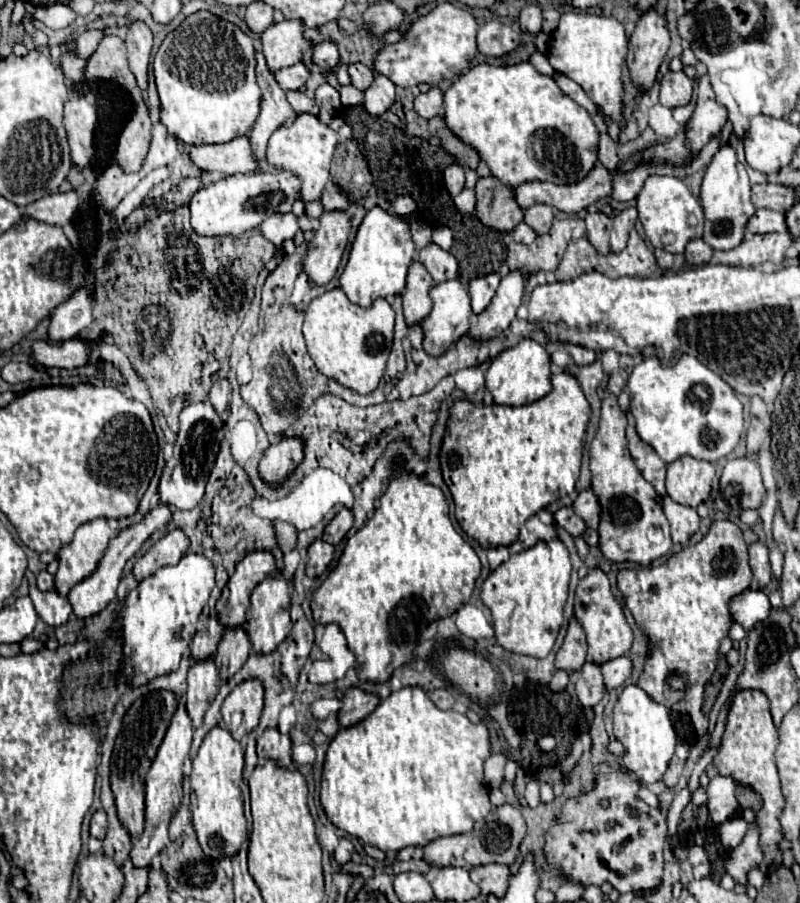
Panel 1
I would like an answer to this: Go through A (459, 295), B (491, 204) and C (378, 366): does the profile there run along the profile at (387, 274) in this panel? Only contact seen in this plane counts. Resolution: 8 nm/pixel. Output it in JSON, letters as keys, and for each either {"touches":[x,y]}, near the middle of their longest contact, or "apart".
{"A":"apart","B":"apart","C":{"touches":[359,304]}}

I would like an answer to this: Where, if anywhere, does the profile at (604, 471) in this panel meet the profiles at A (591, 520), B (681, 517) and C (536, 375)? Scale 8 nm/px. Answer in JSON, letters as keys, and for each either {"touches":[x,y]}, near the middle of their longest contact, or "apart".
{"A":{"touches":[598,505]},"B":{"touches":[667,522]},"C":"apart"}

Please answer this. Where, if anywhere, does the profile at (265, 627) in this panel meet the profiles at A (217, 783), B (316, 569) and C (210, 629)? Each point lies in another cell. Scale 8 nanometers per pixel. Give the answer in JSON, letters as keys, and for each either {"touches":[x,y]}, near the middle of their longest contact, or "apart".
{"A":"apart","B":"apart","C":"apart"}

